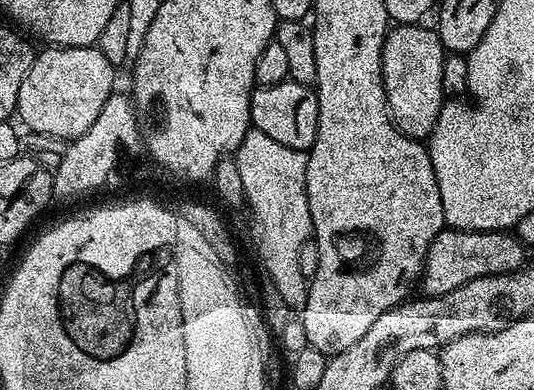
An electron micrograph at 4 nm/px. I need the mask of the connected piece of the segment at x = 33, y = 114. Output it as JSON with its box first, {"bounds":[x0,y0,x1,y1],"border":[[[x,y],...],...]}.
{"bounds":[17,47,115,139],"border":[[[59,47],[39,50],[34,64],[20,85],[17,118],[22,118],[22,127],[27,131],[48,133],[57,139],[78,139],[100,117],[104,101],[115,90],[115,64],[110,63],[104,53],[93,47]]]}

